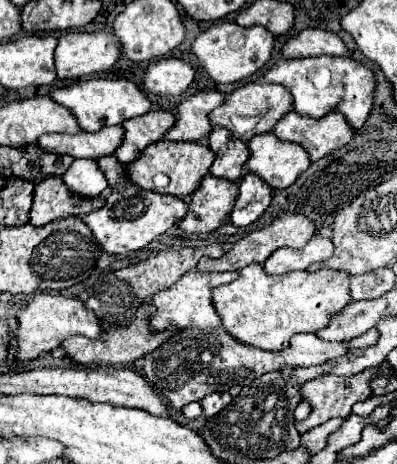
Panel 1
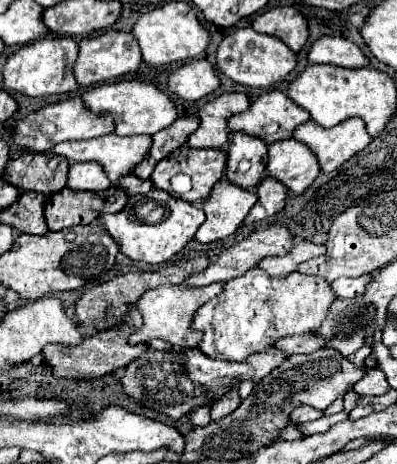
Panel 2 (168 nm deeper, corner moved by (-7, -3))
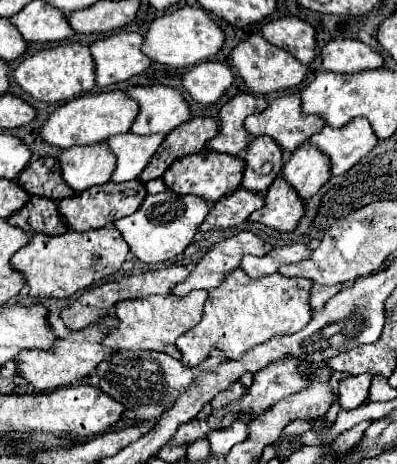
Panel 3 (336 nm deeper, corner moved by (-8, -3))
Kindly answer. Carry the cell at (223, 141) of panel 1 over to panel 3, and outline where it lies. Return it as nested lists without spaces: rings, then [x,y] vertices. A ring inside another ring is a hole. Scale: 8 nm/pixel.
[[[254,137],[246,151],[246,169],[242,187],[254,193],[266,191],[282,171],[282,149],[270,137]]]

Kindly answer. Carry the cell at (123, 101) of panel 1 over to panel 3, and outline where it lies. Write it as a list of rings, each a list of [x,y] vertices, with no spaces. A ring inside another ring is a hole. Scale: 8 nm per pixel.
[[[152,85],[130,87],[126,93],[140,103],[140,113],[130,129],[136,135],[168,135],[170,131],[192,119],[190,107],[178,89],[166,85]]]

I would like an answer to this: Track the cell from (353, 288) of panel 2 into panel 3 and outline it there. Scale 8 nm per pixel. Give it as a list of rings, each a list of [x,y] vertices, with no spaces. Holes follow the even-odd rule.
[[[314,283],[312,289],[310,289],[310,299],[308,299],[310,309],[312,311],[320,311],[320,307],[324,307],[324,303],[328,299],[332,299],[340,289],[342,289],[342,285],[330,285],[330,287],[326,287],[326,285],[316,285]]]

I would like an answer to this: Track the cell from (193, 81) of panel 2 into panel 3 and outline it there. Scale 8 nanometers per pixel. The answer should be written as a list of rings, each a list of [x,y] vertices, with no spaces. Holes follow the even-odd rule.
[[[206,61],[194,65],[184,77],[182,85],[190,97],[202,105],[216,103],[234,83],[234,73],[226,63]]]

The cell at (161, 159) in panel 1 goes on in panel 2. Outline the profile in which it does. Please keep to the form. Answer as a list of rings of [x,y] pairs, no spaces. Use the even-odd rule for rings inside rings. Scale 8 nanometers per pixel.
[[[179,147],[167,159],[159,161],[155,171],[151,173],[151,181],[157,189],[169,191],[169,179],[177,173],[187,173],[193,181],[193,189],[181,195],[185,201],[201,201],[207,199],[213,185],[221,179],[225,171],[227,153],[223,149],[191,149]]]

